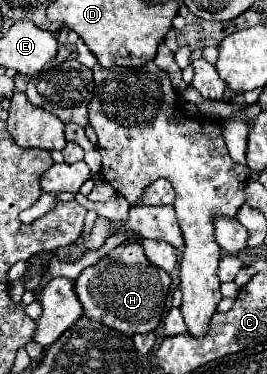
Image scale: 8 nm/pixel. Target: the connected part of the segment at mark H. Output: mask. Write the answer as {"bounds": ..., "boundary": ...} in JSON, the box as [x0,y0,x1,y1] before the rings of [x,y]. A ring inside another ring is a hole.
{"bounds":[74,244,170,336],"boundary":[[[120,244],[96,265],[84,269],[74,287],[88,318],[94,318],[126,336],[134,336],[152,332],[158,326],[170,288],[170,276],[148,262],[140,244]]]}

